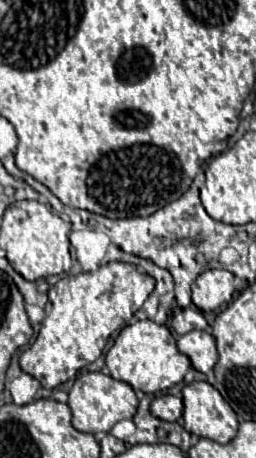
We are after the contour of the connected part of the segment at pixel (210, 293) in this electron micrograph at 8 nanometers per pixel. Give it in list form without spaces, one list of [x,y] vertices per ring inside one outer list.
[[[208,269],[192,283],[194,305],[208,313],[224,307],[234,295],[234,275],[226,269]]]

